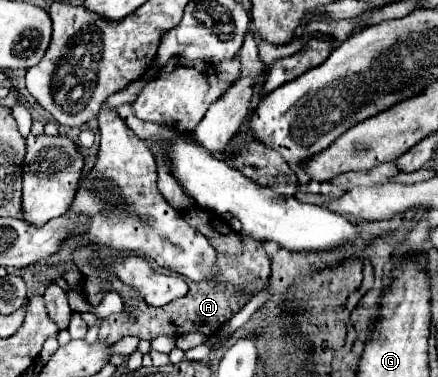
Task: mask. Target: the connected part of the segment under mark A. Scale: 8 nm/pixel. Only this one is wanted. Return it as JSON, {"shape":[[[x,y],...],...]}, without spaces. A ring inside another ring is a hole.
{"shape":[[[190,206],[182,210],[180,214],[190,226],[200,230],[208,238],[208,242],[214,246],[218,254],[216,266],[220,266],[220,278],[204,278],[204,282],[192,282],[190,278],[186,278],[186,284],[190,288],[188,294],[160,308],[146,306],[140,302],[134,312],[136,322],[124,324],[122,334],[116,334],[112,330],[114,326],[112,320],[102,320],[100,340],[112,342],[112,344],[118,342],[122,336],[136,336],[136,338],[152,340],[156,336],[168,336],[168,326],[172,326],[176,336],[186,334],[186,332],[200,332],[204,336],[210,336],[210,334],[220,332],[222,324],[226,324],[236,312],[242,310],[242,306],[246,304],[244,300],[246,294],[256,296],[260,290],[264,290],[266,280],[270,278],[270,258],[264,252],[260,242],[252,242],[252,238],[240,238],[240,232],[232,232],[218,214],[212,214],[210,210],[204,210],[200,206]]]}

